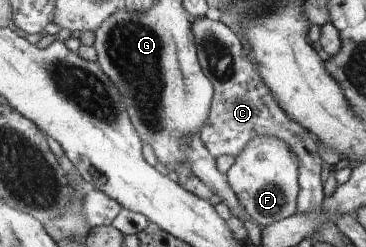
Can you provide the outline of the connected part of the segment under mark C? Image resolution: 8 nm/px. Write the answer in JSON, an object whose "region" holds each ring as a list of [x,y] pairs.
{"region":[[[207,17],[193,19],[193,33],[198,47],[199,58],[205,73],[213,81],[215,97],[213,108],[210,109],[209,121],[200,132],[201,139],[214,158],[224,154],[240,156],[256,137],[272,137],[286,141],[299,158],[299,192],[298,213],[312,213],[313,216],[322,212],[322,200],[326,196],[322,182],[322,168],[326,162],[319,153],[318,140],[306,127],[294,120],[282,108],[274,96],[273,90],[265,83],[257,66],[254,66],[250,53],[244,55],[240,36],[217,20]]]}

